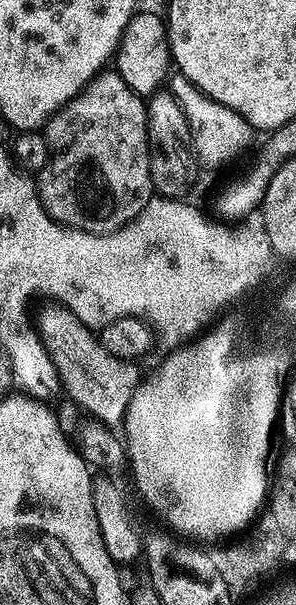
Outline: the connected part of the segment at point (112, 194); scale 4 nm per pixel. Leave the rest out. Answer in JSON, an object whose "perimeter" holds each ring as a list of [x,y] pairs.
{"perimeter":[[[103,71],[94,78],[92,84],[88,86],[49,122],[47,126],[47,136],[49,138],[49,148],[51,150],[51,160],[39,171],[36,178],[37,192],[41,194],[41,206],[53,216],[61,225],[69,225],[73,229],[82,229],[88,233],[116,233],[124,228],[130,221],[143,211],[145,205],[155,196],[153,180],[151,179],[151,167],[149,166],[149,144],[147,143],[147,115],[145,114],[146,102],[123,79],[116,71]]]}

